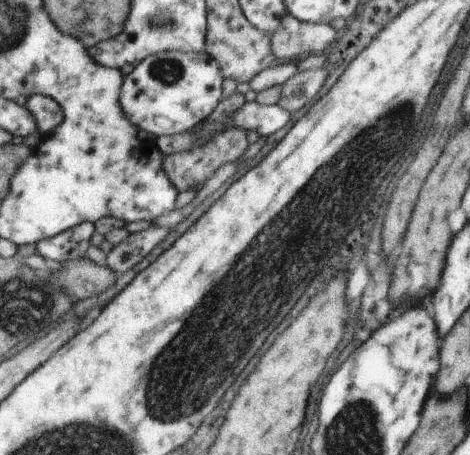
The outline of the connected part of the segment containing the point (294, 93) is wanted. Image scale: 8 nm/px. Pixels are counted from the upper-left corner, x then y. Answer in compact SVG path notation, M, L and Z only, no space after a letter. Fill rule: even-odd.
M324 67L318 70L297 72L282 84L277 104L289 113L293 110L300 110L302 106L306 106L308 102L312 102L316 98L326 77L327 70Z

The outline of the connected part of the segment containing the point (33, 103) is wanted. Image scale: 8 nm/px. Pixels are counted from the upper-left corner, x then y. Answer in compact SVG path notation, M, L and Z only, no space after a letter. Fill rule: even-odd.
M35 93L29 95L26 106L36 117L39 132L45 135L53 133L65 119L63 106L51 96Z

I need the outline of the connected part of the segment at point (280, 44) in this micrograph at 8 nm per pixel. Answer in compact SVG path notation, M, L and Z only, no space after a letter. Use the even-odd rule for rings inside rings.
M287 11L272 34L273 53L282 62L299 61L306 54L326 53L338 35L328 23L298 20Z

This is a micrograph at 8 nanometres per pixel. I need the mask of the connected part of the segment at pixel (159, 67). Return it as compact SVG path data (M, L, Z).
M205 50L200 52L159 52L147 56L128 75L122 102L129 117L140 129L160 135L178 134L206 121L222 98L220 67Z

